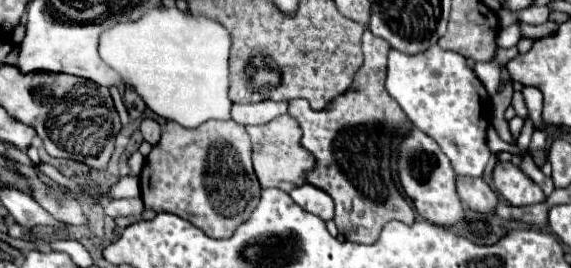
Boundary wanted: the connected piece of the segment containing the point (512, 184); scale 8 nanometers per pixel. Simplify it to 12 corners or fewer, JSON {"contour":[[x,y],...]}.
{"contour":[[499,162],[493,182],[513,206],[539,204],[541,188],[511,162]]}

